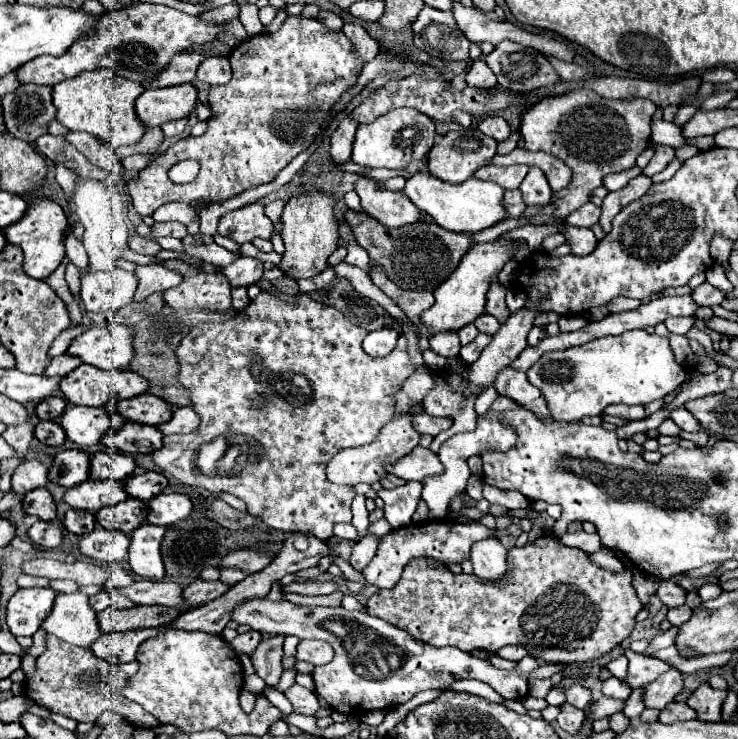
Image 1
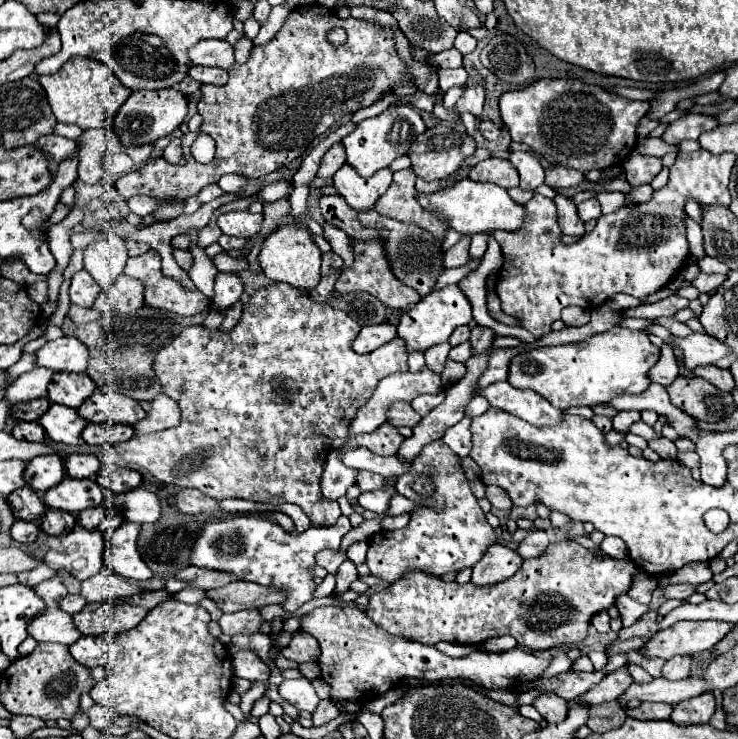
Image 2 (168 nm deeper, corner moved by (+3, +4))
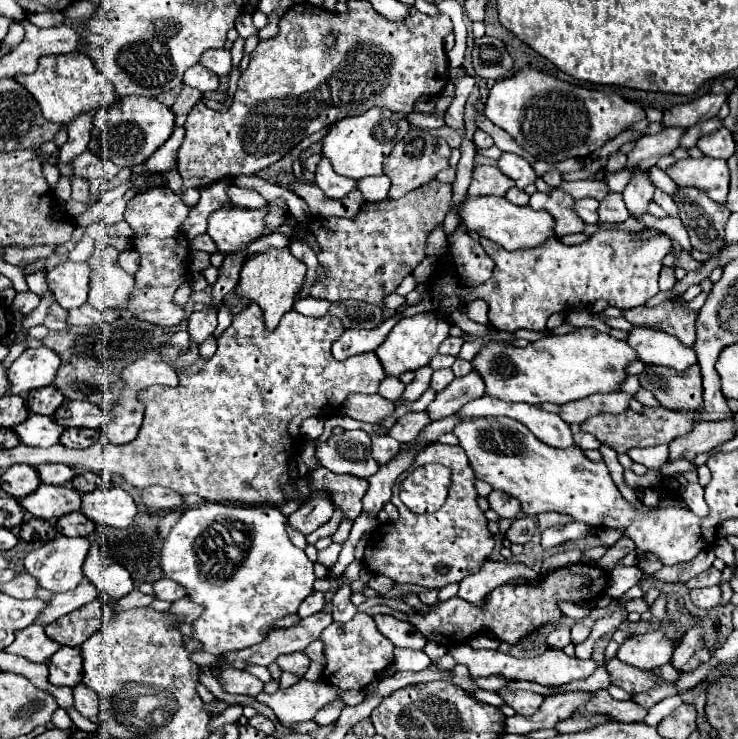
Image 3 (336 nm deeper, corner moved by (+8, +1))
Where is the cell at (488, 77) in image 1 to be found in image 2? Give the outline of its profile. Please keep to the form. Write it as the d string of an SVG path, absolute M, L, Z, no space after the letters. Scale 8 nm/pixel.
M475 84L475 86L469 86L465 90L465 94L457 100L455 112L459 112L459 114L471 112L475 118L481 118L483 104L485 104L485 88L481 88L479 84Z

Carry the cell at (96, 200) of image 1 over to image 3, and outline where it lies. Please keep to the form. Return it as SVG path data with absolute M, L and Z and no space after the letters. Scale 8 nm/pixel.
M96 243L96 251L90 265L90 295L88 303L96 309L122 309L122 317L126 315L126 303L130 291L134 289L134 277L128 275L118 265L120 251L106 243Z

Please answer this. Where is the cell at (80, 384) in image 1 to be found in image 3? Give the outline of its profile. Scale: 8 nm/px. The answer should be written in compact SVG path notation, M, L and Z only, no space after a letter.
M46 385L44 389L34 389L28 395L26 405L34 413L52 415L64 401L66 401L66 397L60 393L60 389L56 389L56 385Z

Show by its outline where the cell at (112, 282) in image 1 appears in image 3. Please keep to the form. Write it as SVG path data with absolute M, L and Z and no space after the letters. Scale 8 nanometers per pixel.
M64 261L62 265L48 271L48 287L54 291L56 301L64 309L74 309L86 303L88 299L88 263Z

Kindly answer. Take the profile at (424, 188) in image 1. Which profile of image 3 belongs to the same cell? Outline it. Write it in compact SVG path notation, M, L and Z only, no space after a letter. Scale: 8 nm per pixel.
M466 197L458 205L458 213L466 231L476 231L480 237L488 237L508 251L536 247L554 233L554 219L548 211L534 211L528 205L512 205L506 197Z

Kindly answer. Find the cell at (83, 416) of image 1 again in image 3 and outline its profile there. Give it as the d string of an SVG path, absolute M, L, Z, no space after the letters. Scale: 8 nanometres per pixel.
M30 413L30 417L12 427L12 431L20 437L20 441L24 445L32 445L32 447L52 447L60 441L60 435L64 433L64 429L60 429L60 425L56 425L56 421L52 421L52 417L40 417L38 413Z

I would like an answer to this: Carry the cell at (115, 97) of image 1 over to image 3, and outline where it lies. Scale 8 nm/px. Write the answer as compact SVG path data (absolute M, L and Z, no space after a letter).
M70 53L70 55L48 55L40 57L38 69L30 75L18 75L18 83L22 83L34 99L42 107L42 115L60 125L72 123L80 113L92 111L92 109L102 109L116 99L116 91L112 89L112 83L102 77L102 73L96 69L96 63L82 55L82 53Z

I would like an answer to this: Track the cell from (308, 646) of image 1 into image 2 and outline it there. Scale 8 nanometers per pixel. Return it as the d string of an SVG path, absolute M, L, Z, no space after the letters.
M295 634L293 642L281 652L285 658L301 664L301 662L317 662L319 658L319 642L311 634Z

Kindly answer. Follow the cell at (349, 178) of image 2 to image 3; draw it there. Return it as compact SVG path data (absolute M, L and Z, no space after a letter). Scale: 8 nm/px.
M322 157L322 161L318 163L318 169L316 169L316 181L314 181L328 197L332 199L340 199L340 197L346 197L348 193L356 191L358 189L358 183L348 179L348 177L342 177L338 175L330 161L326 157Z

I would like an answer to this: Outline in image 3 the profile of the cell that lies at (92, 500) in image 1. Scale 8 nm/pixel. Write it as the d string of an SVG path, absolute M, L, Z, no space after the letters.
M40 485L34 493L24 497L20 505L38 519L56 523L62 515L80 511L82 495L70 485Z

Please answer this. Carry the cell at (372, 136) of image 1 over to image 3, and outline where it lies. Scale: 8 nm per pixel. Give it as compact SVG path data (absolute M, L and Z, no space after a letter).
M372 107L364 115L358 117L344 117L342 121L336 121L326 137L322 139L322 155L332 161L332 167L338 175L344 175L348 179L364 179L370 175L382 173L382 163L390 155L392 147L410 131L410 123L404 115L396 115L388 109Z

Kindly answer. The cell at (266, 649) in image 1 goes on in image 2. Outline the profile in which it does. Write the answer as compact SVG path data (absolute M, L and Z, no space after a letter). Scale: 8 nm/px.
M237 652L233 656L233 674L237 678L247 678L251 682L267 682L269 680L269 668L263 664L263 660L255 652Z

